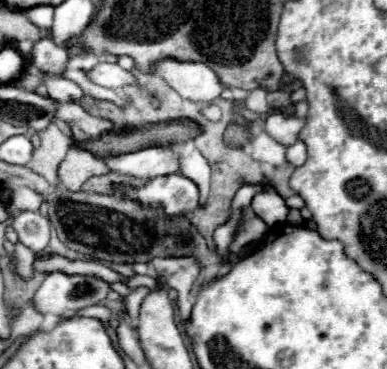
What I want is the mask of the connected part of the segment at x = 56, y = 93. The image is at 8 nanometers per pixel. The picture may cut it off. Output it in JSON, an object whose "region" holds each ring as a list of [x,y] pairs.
{"region":[[[45,76],[45,86],[51,98],[57,98],[57,102],[71,102],[71,100],[79,100],[83,96],[83,90],[61,76]]]}

